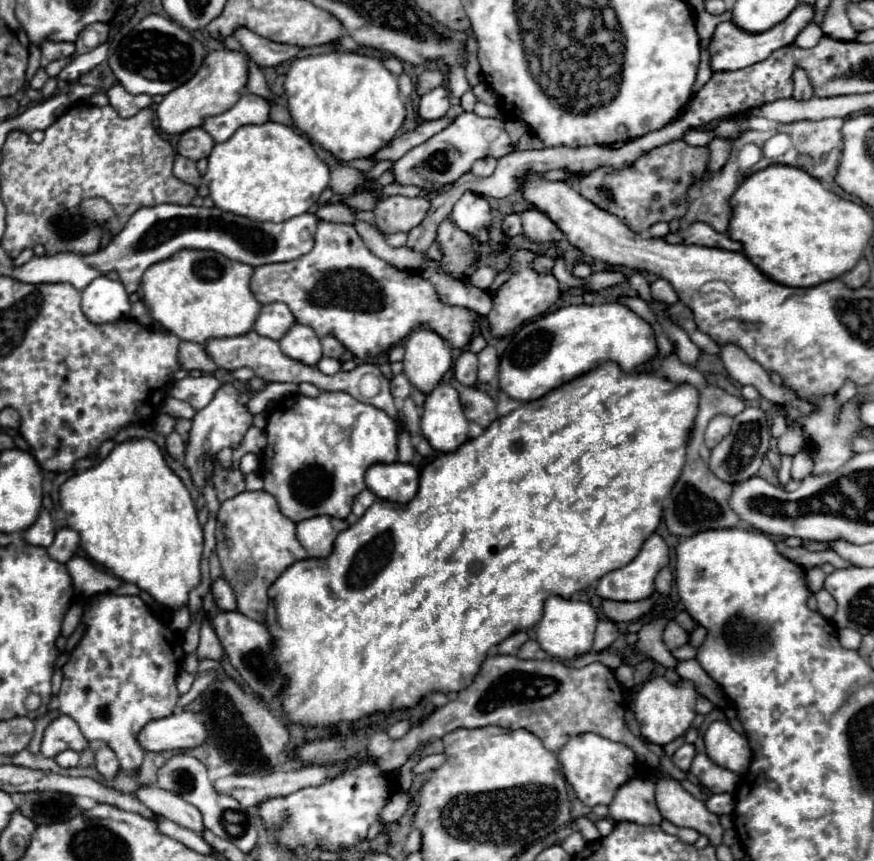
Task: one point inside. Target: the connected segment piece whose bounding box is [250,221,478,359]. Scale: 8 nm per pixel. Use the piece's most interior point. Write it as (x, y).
(339, 287)

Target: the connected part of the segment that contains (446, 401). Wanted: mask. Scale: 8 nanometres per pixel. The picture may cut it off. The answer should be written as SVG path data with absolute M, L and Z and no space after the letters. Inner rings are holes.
M438 383L428 393L422 411L422 435L436 451L456 451L468 441L468 421L458 391L450 383Z

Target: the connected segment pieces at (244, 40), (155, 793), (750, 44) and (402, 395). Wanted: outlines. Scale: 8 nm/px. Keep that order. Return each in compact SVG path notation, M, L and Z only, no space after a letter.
M238 27L234 31L234 37L242 45L242 49L250 55L250 59L260 67L276 67L282 61L288 61L288 59L296 57L296 53L300 51L300 47L274 43L266 37L260 37L258 33L254 33L246 27Z
M148 785L148 787L140 787L136 791L136 797L148 809L152 809L158 815L164 815L166 819L178 823L184 829L190 829L194 833L202 833L206 829L204 823L202 823L200 811L194 805L186 803L182 797L178 797L178 795L170 793L170 791L164 791L164 789L158 789L154 785Z
M800 3L782 23L778 23L772 29L762 31L762 33L748 33L748 31L740 29L734 21L720 23L716 27L716 33L712 35L712 41L710 41L710 47L708 47L712 69L714 71L736 71L736 69L742 69L742 67L748 67L748 65L754 65L758 61L768 59L776 49L794 43L796 37L802 33L802 29L808 27L810 23L814 23L814 11L816 11L814 5Z
M396 375L396 377L392 377L390 385L392 385L392 395L394 395L396 399L406 399L406 397L410 397L412 383L406 379L406 375Z

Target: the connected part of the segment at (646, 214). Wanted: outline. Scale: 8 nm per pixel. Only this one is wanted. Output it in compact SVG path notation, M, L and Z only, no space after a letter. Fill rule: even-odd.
M672 141L646 153L628 169L618 171L612 167L600 167L588 173L580 181L578 191L584 199L616 215L634 233L642 233L658 221L672 221L674 217L682 217L688 207L686 191L692 183L704 177L706 169L708 169L708 147L690 147L686 141Z

